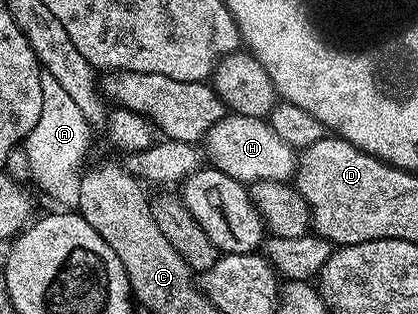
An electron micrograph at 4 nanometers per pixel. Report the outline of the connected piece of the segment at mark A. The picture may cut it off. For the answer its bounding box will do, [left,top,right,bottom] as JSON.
[24,73,92,208]

